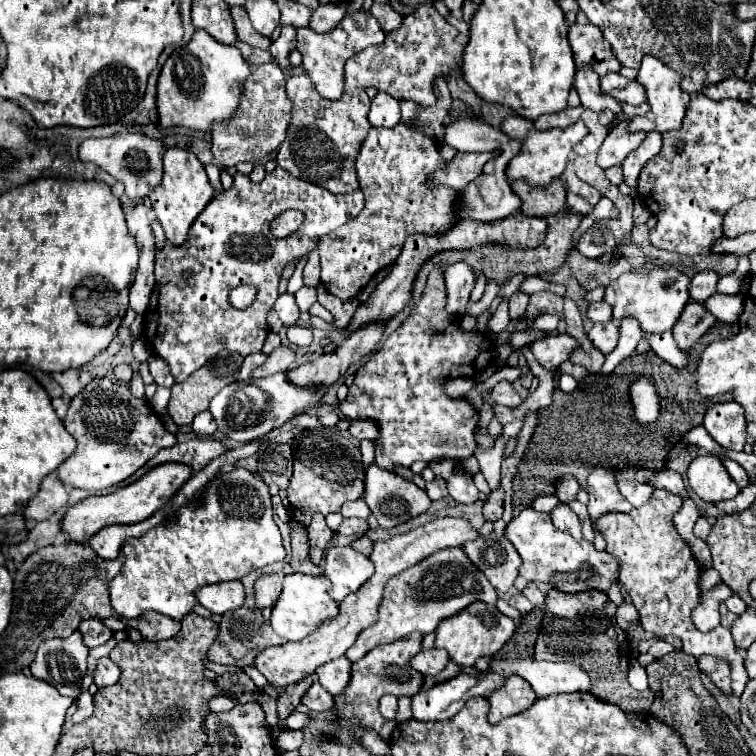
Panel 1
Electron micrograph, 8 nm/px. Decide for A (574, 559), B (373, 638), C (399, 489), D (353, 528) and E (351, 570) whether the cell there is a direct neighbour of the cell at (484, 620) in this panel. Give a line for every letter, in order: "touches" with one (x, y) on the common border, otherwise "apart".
A: apart
B: touches (463, 609)
C: apart
D: apart
E: apart

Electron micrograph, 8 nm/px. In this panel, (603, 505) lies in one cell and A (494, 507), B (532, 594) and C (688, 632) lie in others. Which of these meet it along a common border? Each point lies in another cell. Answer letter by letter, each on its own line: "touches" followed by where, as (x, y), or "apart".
A: apart
B: apart
C: touches (611, 511)

